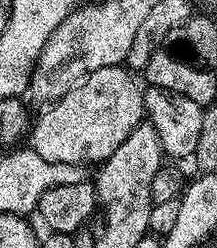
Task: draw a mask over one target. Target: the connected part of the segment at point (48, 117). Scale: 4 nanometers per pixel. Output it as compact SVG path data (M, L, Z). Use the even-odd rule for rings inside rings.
M126 66L102 67L83 76L75 86L70 87L60 99L52 99L42 108L39 116L34 116L29 127L30 150L36 151L45 161L64 163L65 165L101 165L133 133L138 123L144 122L143 91L135 84L136 76Z

